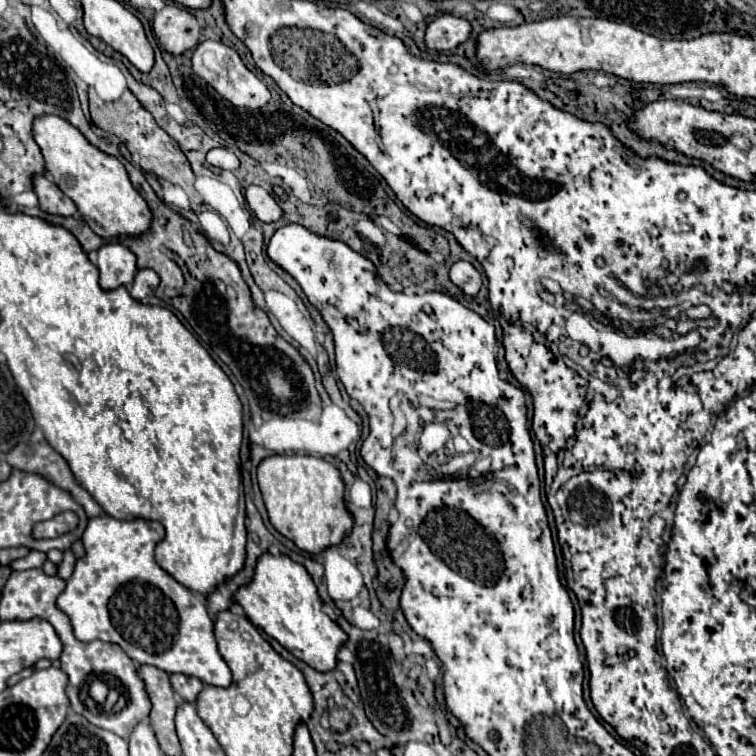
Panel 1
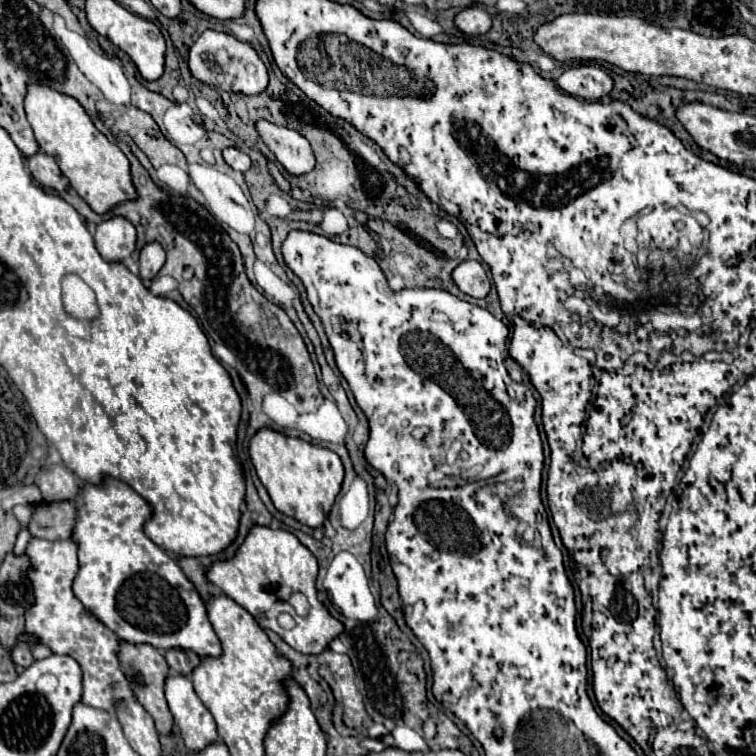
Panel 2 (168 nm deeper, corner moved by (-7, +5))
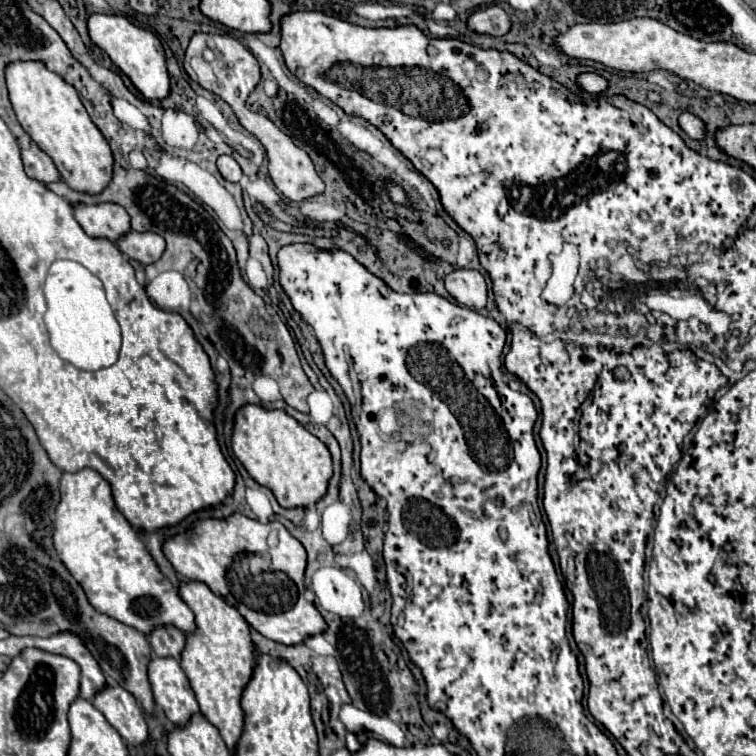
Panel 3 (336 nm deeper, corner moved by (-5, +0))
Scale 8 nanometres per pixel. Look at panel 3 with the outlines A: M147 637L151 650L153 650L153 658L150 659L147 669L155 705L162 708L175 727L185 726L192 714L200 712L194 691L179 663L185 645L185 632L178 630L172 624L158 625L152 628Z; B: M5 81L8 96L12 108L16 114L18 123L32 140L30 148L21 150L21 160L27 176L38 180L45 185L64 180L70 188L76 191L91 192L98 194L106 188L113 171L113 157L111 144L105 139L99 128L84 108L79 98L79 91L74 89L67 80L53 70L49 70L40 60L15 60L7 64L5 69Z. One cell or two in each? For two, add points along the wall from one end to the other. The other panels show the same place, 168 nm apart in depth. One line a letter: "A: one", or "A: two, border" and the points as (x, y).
A: two, border (153, 655), (161, 657), (170, 655), (178, 661)
B: two, border (32, 141), (52, 160), (61, 178)

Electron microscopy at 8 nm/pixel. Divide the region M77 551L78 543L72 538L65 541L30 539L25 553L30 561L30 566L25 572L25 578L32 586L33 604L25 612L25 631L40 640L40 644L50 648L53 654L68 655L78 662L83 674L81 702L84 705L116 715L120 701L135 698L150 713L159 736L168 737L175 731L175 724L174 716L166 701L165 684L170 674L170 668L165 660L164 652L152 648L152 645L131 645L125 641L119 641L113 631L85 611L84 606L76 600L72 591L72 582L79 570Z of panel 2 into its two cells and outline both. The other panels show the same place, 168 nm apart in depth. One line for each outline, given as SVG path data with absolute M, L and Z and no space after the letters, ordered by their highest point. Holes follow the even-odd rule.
M72 538L65 541L30 539L25 553L30 561L30 566L25 572L25 578L32 586L33 604L25 612L25 631L40 640L40 644L50 648L53 654L68 655L78 662L83 674L81 702L84 705L116 715L119 702L135 698L135 693L121 669L119 661L121 641L118 640L118 636L96 620L94 616L89 615L80 601L74 597L72 582L79 570L77 551L78 543Z
M121 641L119 661L124 675L134 690L135 699L150 713L159 736L171 735L175 731L175 724L174 716L172 716L170 706L166 701L165 684L170 674L170 668L165 660L164 652L152 648L152 645L131 645Z

